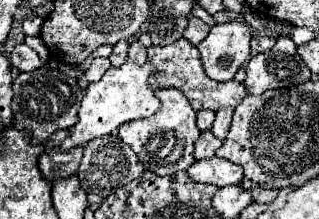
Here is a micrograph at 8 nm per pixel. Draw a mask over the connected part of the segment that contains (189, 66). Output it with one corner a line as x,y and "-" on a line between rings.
177,39
175,43
171,45
165,45
165,47
149,47
147,51
147,61
153,63
157,67
157,73
155,77
151,77
151,85
153,89
165,89
165,87
175,87
179,91
185,93
185,97
189,99
191,107
195,111
201,111
201,109
211,109
211,111
219,111
219,109
225,109
225,107
237,107
241,103
241,99
247,95
247,89
243,83
237,83
235,79
231,81
225,81
225,83
217,83
213,79
209,79
203,71
203,65
201,65
201,59
199,59
199,51
195,45
191,45
187,39

